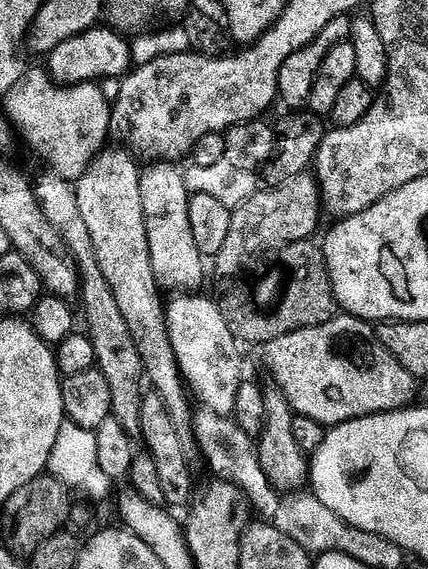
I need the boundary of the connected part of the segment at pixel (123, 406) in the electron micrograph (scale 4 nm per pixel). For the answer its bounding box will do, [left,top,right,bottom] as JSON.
[72,253,145,440]

